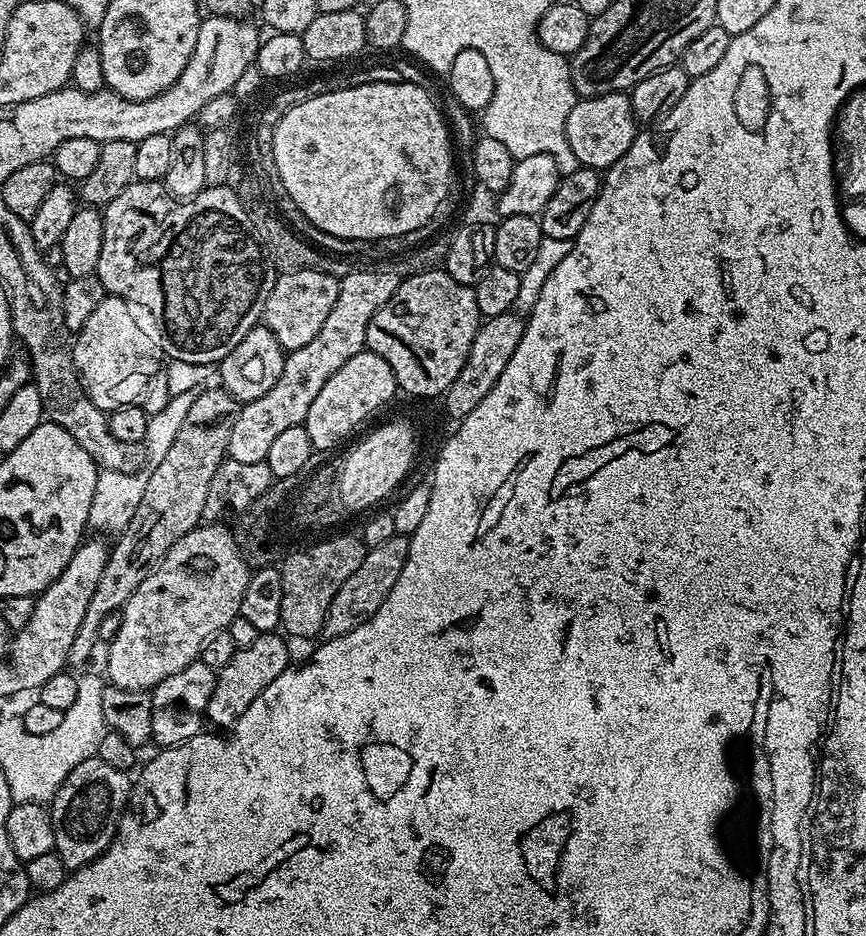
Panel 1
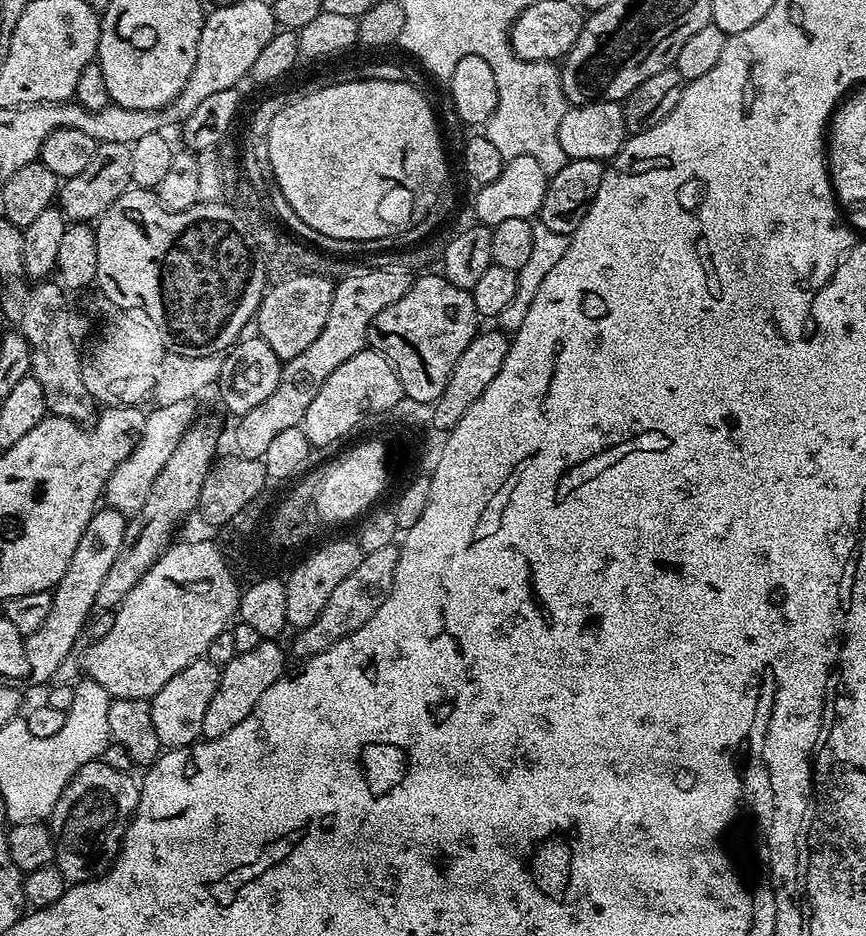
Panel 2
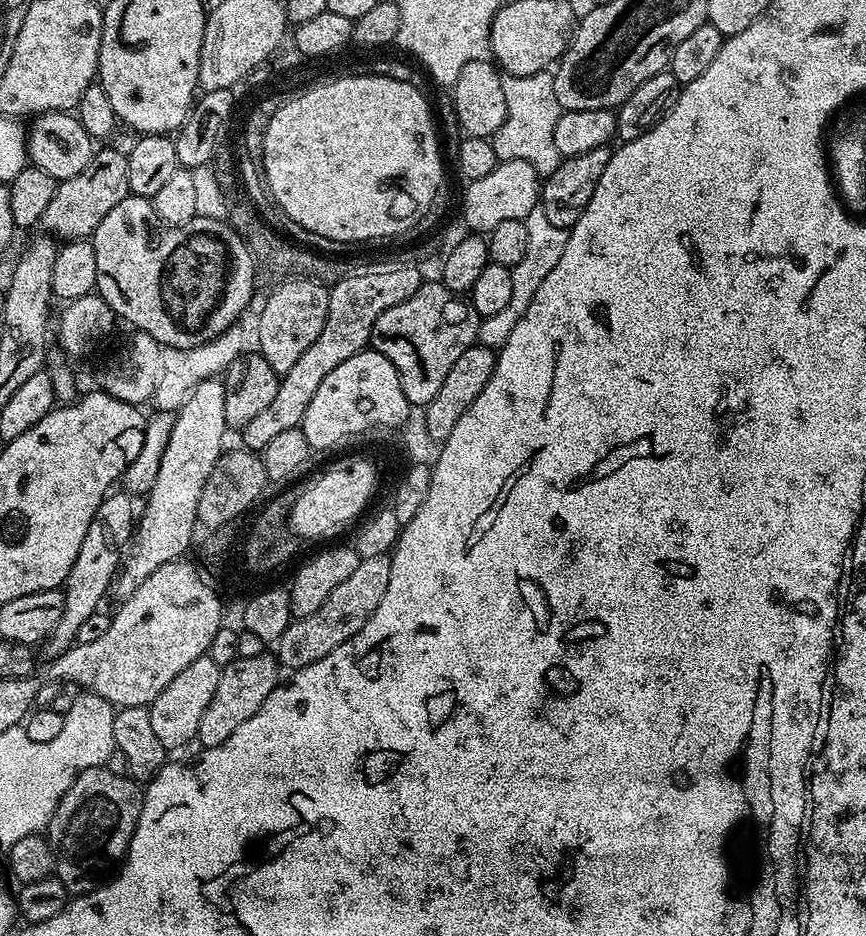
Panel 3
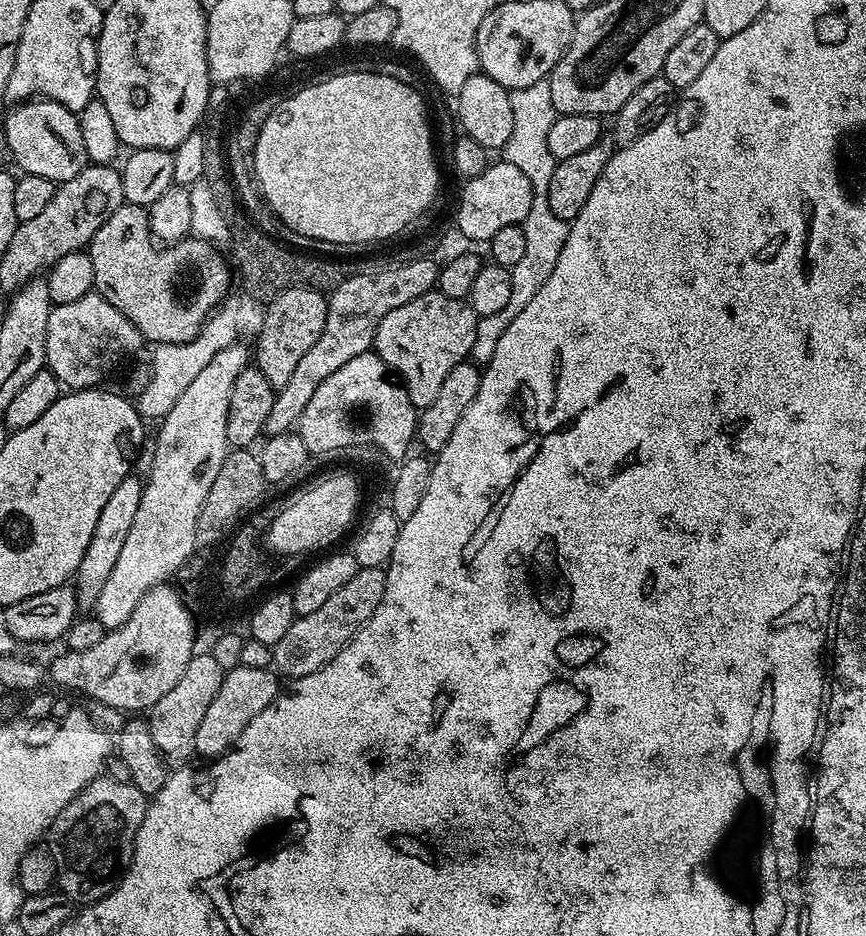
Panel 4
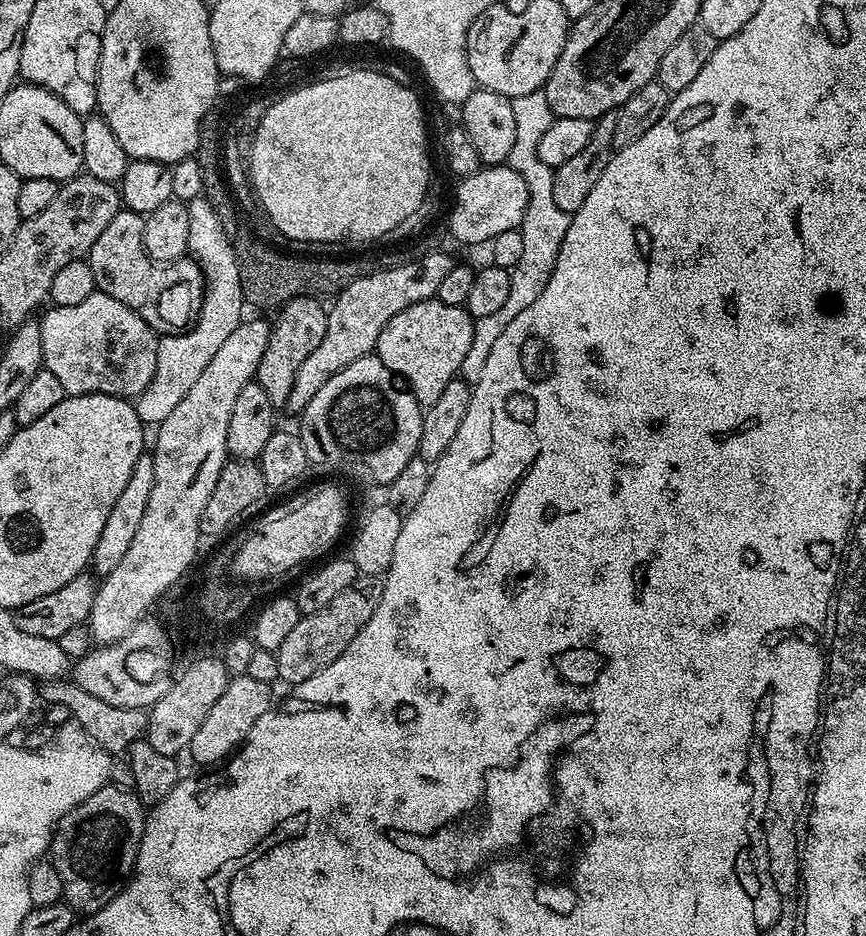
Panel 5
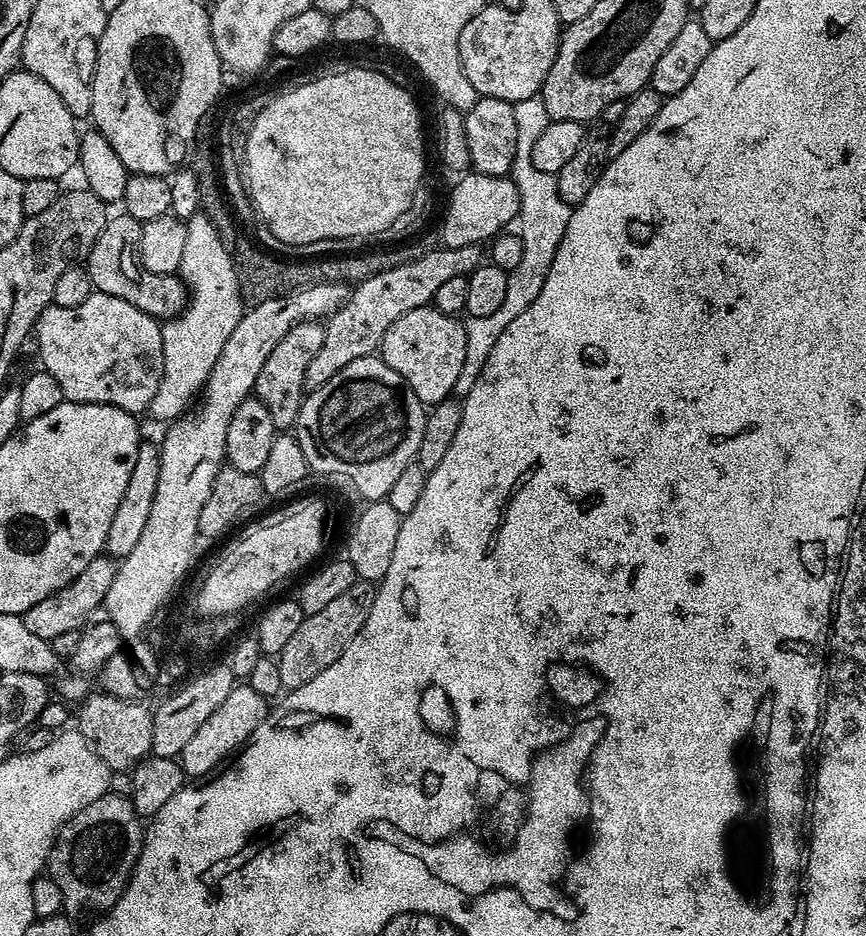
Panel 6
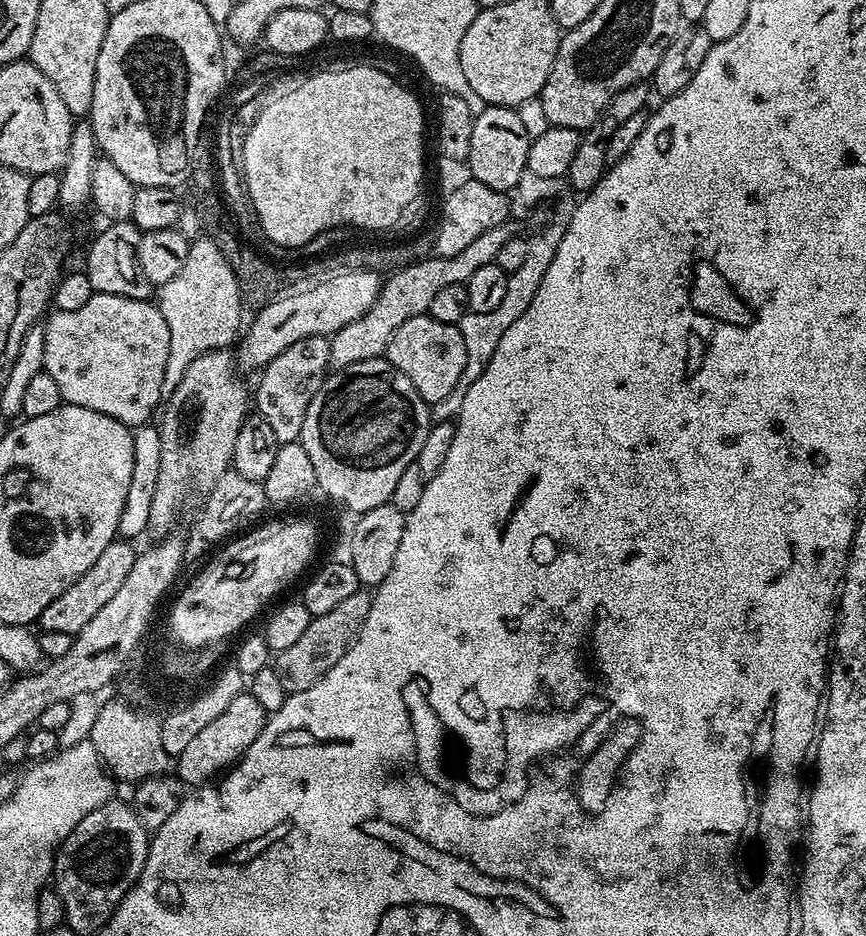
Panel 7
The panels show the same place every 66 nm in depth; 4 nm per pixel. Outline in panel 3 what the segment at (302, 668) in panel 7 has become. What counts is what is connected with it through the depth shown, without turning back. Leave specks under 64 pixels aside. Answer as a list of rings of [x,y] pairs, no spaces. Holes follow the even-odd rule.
[[[387,555],[361,559],[358,570],[354,570],[354,574],[346,578],[346,582],[340,583],[330,593],[330,598],[326,598],[326,602],[322,602],[322,606],[314,610],[314,614],[293,619],[286,634],[282,634],[282,638],[275,641],[276,659],[288,670],[305,668],[318,662],[320,658],[326,658],[326,654],[342,646],[342,642],[354,638],[354,634],[358,634],[358,630],[362,630],[362,626],[370,622],[370,614],[374,614],[374,610],[382,606],[386,586],[390,586],[391,569],[392,562]]]

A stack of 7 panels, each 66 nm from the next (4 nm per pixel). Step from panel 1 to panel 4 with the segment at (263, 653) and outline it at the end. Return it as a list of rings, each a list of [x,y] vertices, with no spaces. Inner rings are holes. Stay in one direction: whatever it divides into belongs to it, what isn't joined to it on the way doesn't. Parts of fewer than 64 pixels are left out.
[[[239,664],[237,668],[225,672],[222,687],[219,688],[214,702],[210,702],[206,709],[202,723],[194,733],[191,747],[196,748],[198,755],[208,756],[204,758],[223,756],[235,745],[242,730],[246,730],[246,726],[250,726],[250,722],[254,722],[254,718],[258,718],[258,714],[262,714],[262,710],[266,710],[266,706],[270,706],[270,702],[274,702],[281,695],[282,687],[280,688],[279,682],[281,683],[272,668],[254,670],[250,666]]]

